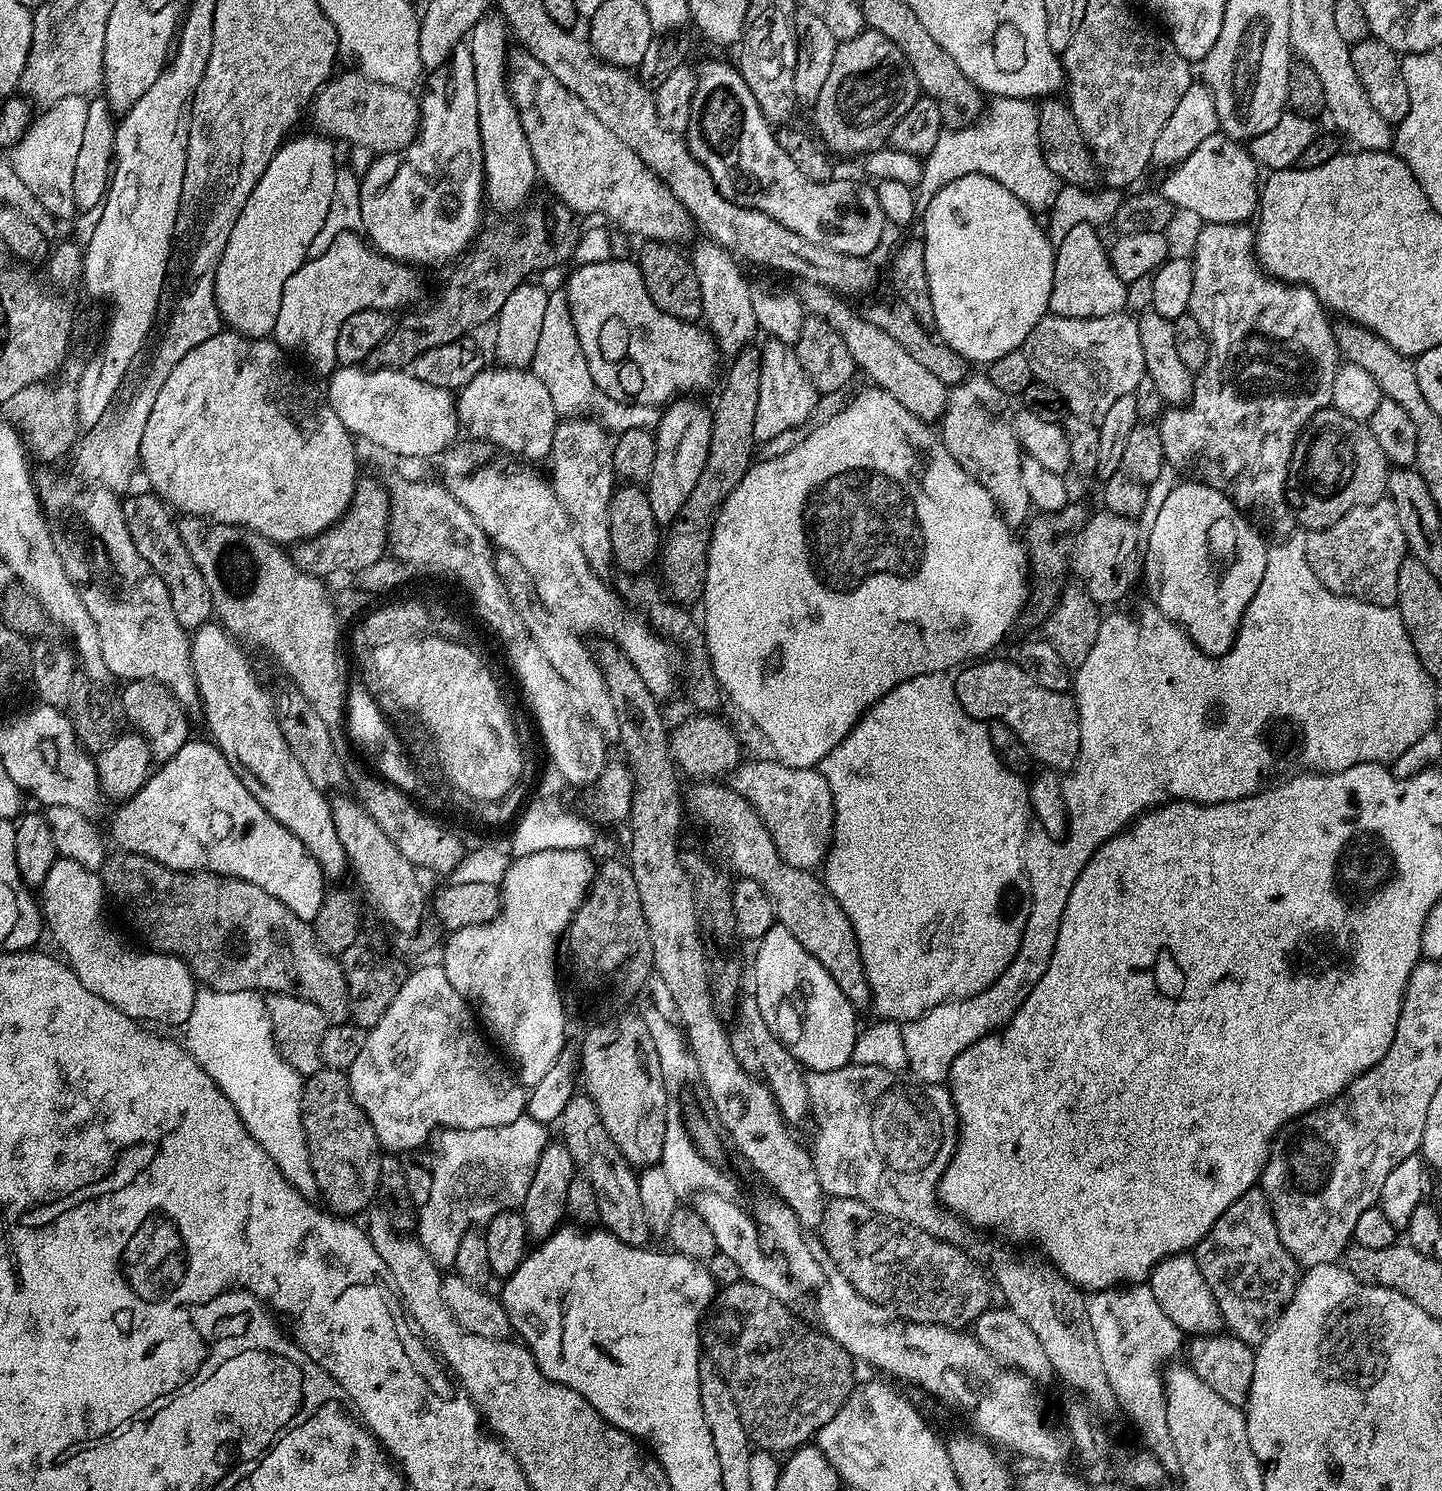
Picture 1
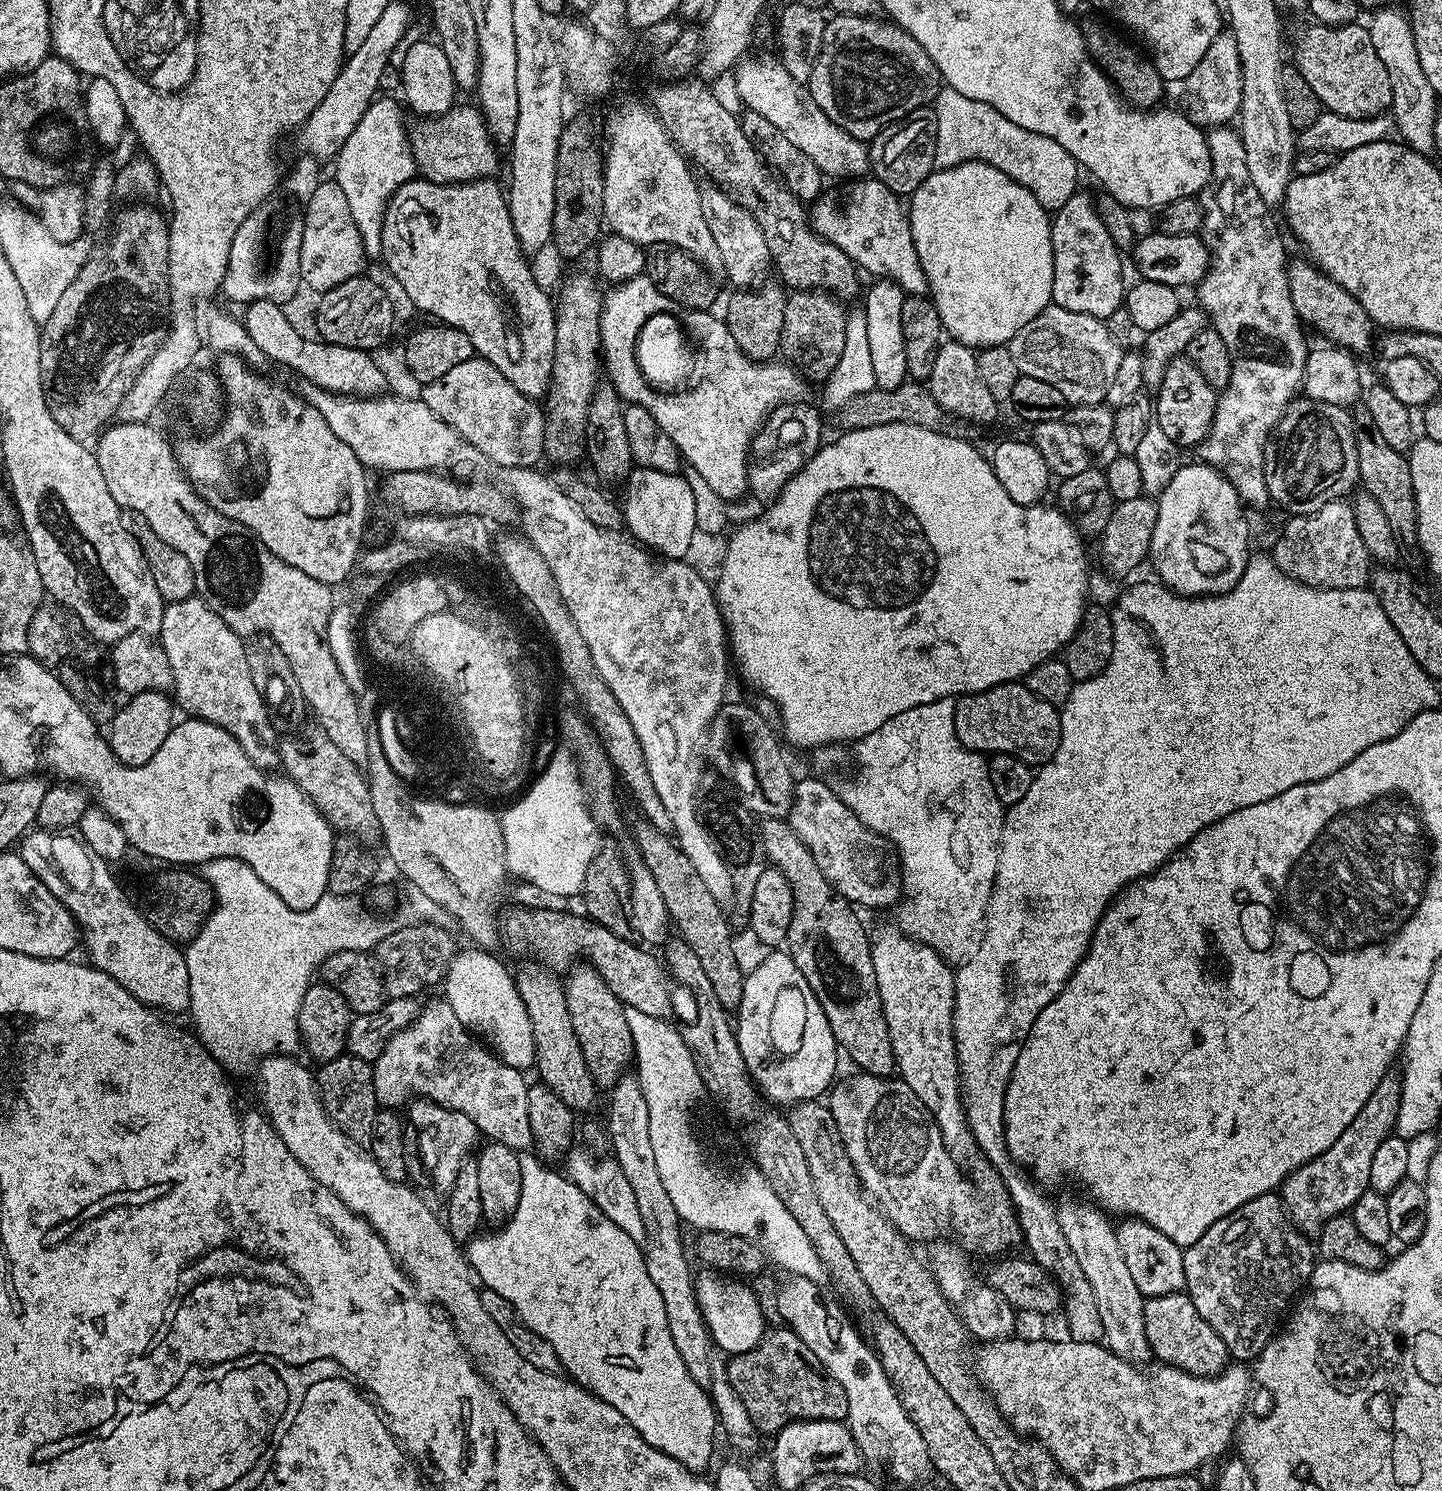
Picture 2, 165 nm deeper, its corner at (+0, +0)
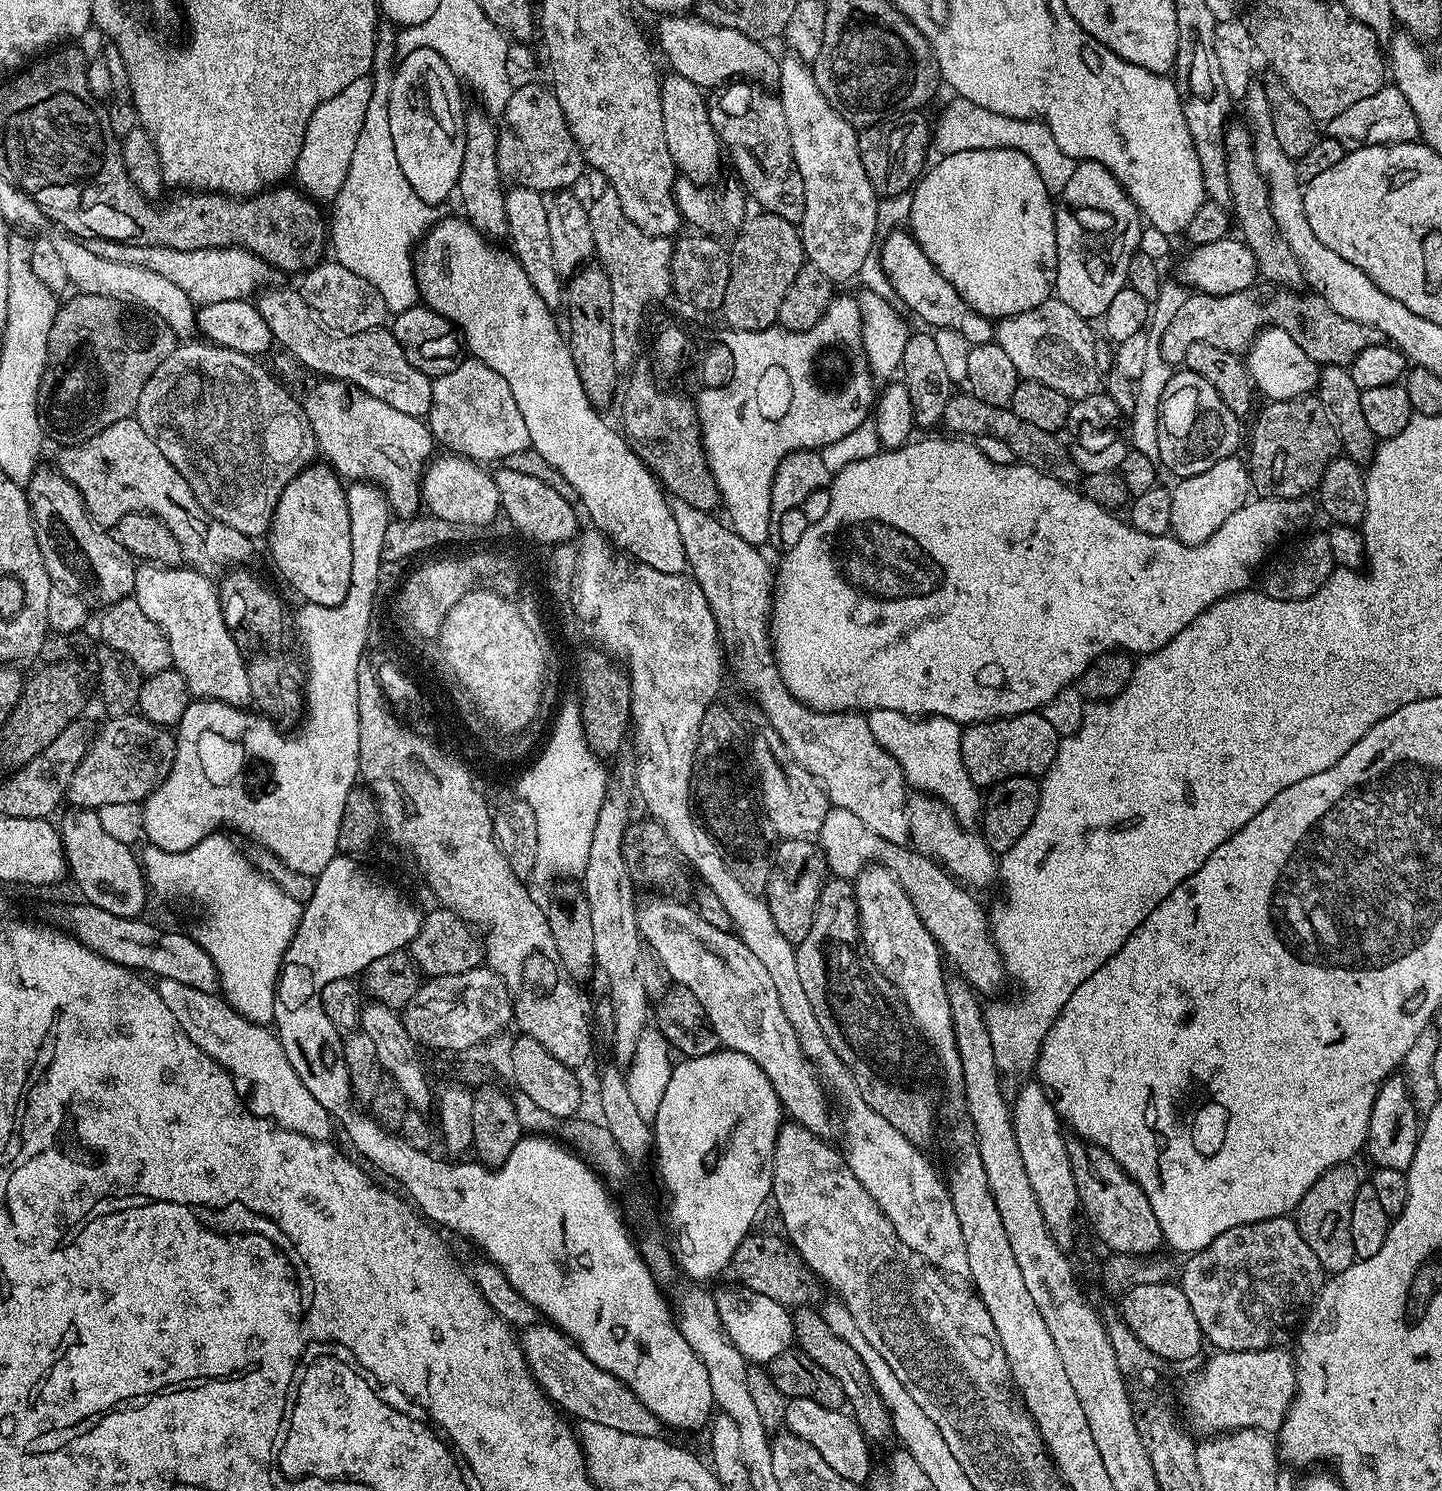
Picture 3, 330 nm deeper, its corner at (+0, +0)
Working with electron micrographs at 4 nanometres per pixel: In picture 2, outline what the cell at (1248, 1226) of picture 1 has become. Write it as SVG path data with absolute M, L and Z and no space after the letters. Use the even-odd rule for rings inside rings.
M1267 1192L1258 1198L1250 1198L1246 1206L1238 1206L1238 1210L1214 1222L1214 1226L1210 1226L1210 1230L1206 1230L1206 1234L1202 1234L1198 1242L1184 1248L1184 1287L1188 1297L1194 1302L1194 1310L1198 1310L1198 1314L1202 1314L1202 1318L1206 1318L1210 1326L1214 1326L1218 1338L1226 1342L1226 1350L1233 1361L1252 1362L1259 1357L1260 1351L1277 1331L1276 1323L1279 1322L1280 1315L1282 1320L1298 1293L1312 1277L1314 1244L1308 1240L1311 1239L1294 1230L1284 1211L1284 1201L1279 1195Z

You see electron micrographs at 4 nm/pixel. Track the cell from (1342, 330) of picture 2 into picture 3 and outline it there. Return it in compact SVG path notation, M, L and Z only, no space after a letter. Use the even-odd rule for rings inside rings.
M1229 123L1224 134L1226 146L1226 174L1230 178L1230 210L1234 215L1234 224L1240 227L1239 239L1254 254L1257 270L1269 285L1296 290L1304 284L1302 266L1298 266L1298 258L1294 258L1290 246L1286 246L1286 238L1282 238L1282 230L1274 222L1274 214L1270 212L1270 194L1262 174L1258 170L1258 162L1254 158L1252 130L1247 123Z

